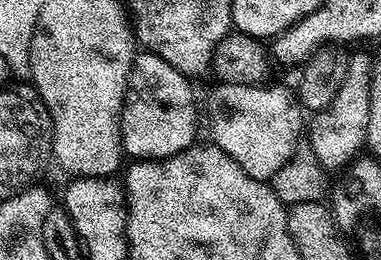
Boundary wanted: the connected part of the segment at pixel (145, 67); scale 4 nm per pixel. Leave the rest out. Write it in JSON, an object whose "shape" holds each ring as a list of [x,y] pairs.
{"shape":[[[141,50],[136,56],[136,60],[132,62],[132,72],[128,78],[128,91],[124,94],[124,108],[120,111],[120,146],[125,156],[130,156],[133,160],[156,160],[168,159],[171,155],[178,154],[186,148],[193,146],[196,135],[196,103],[192,100],[192,87],[189,76],[183,75],[178,69],[174,69],[174,65],[170,65],[166,61],[162,61],[162,57],[158,57],[152,51]]]}

